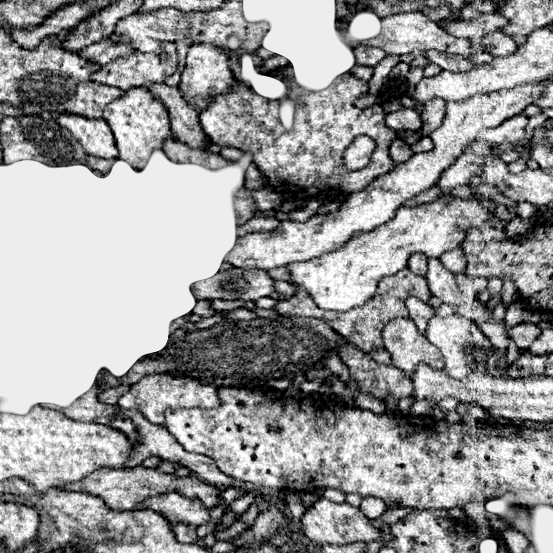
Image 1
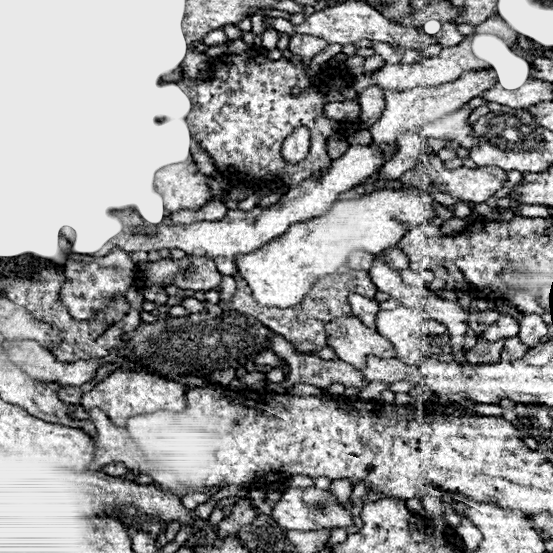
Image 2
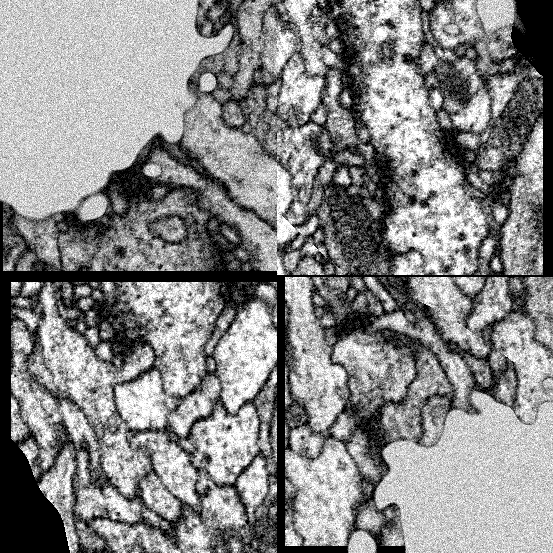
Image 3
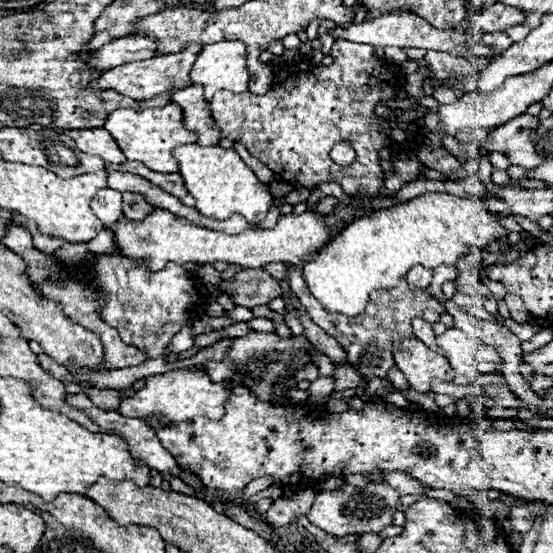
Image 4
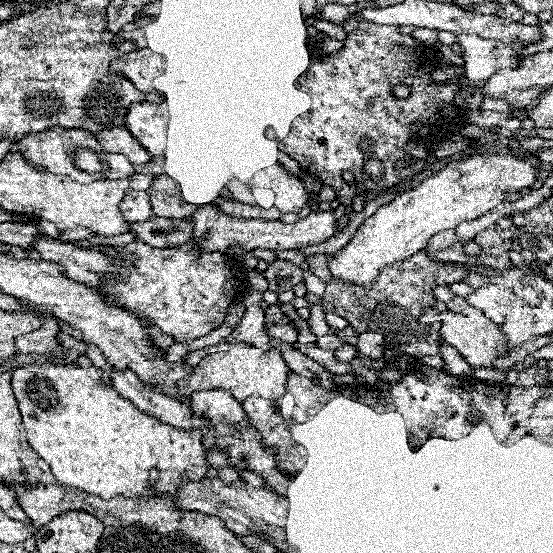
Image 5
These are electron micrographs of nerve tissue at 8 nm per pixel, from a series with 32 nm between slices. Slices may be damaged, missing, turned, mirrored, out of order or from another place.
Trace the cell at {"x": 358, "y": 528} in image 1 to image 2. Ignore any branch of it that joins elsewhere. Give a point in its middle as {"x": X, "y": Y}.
{"x": 309, "y": 510}

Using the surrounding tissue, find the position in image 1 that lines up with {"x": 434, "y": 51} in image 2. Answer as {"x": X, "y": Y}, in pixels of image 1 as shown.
{"x": 488, "y": 60}

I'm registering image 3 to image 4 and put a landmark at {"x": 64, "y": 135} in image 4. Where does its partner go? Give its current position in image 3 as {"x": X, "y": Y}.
{"x": 256, "y": 515}

